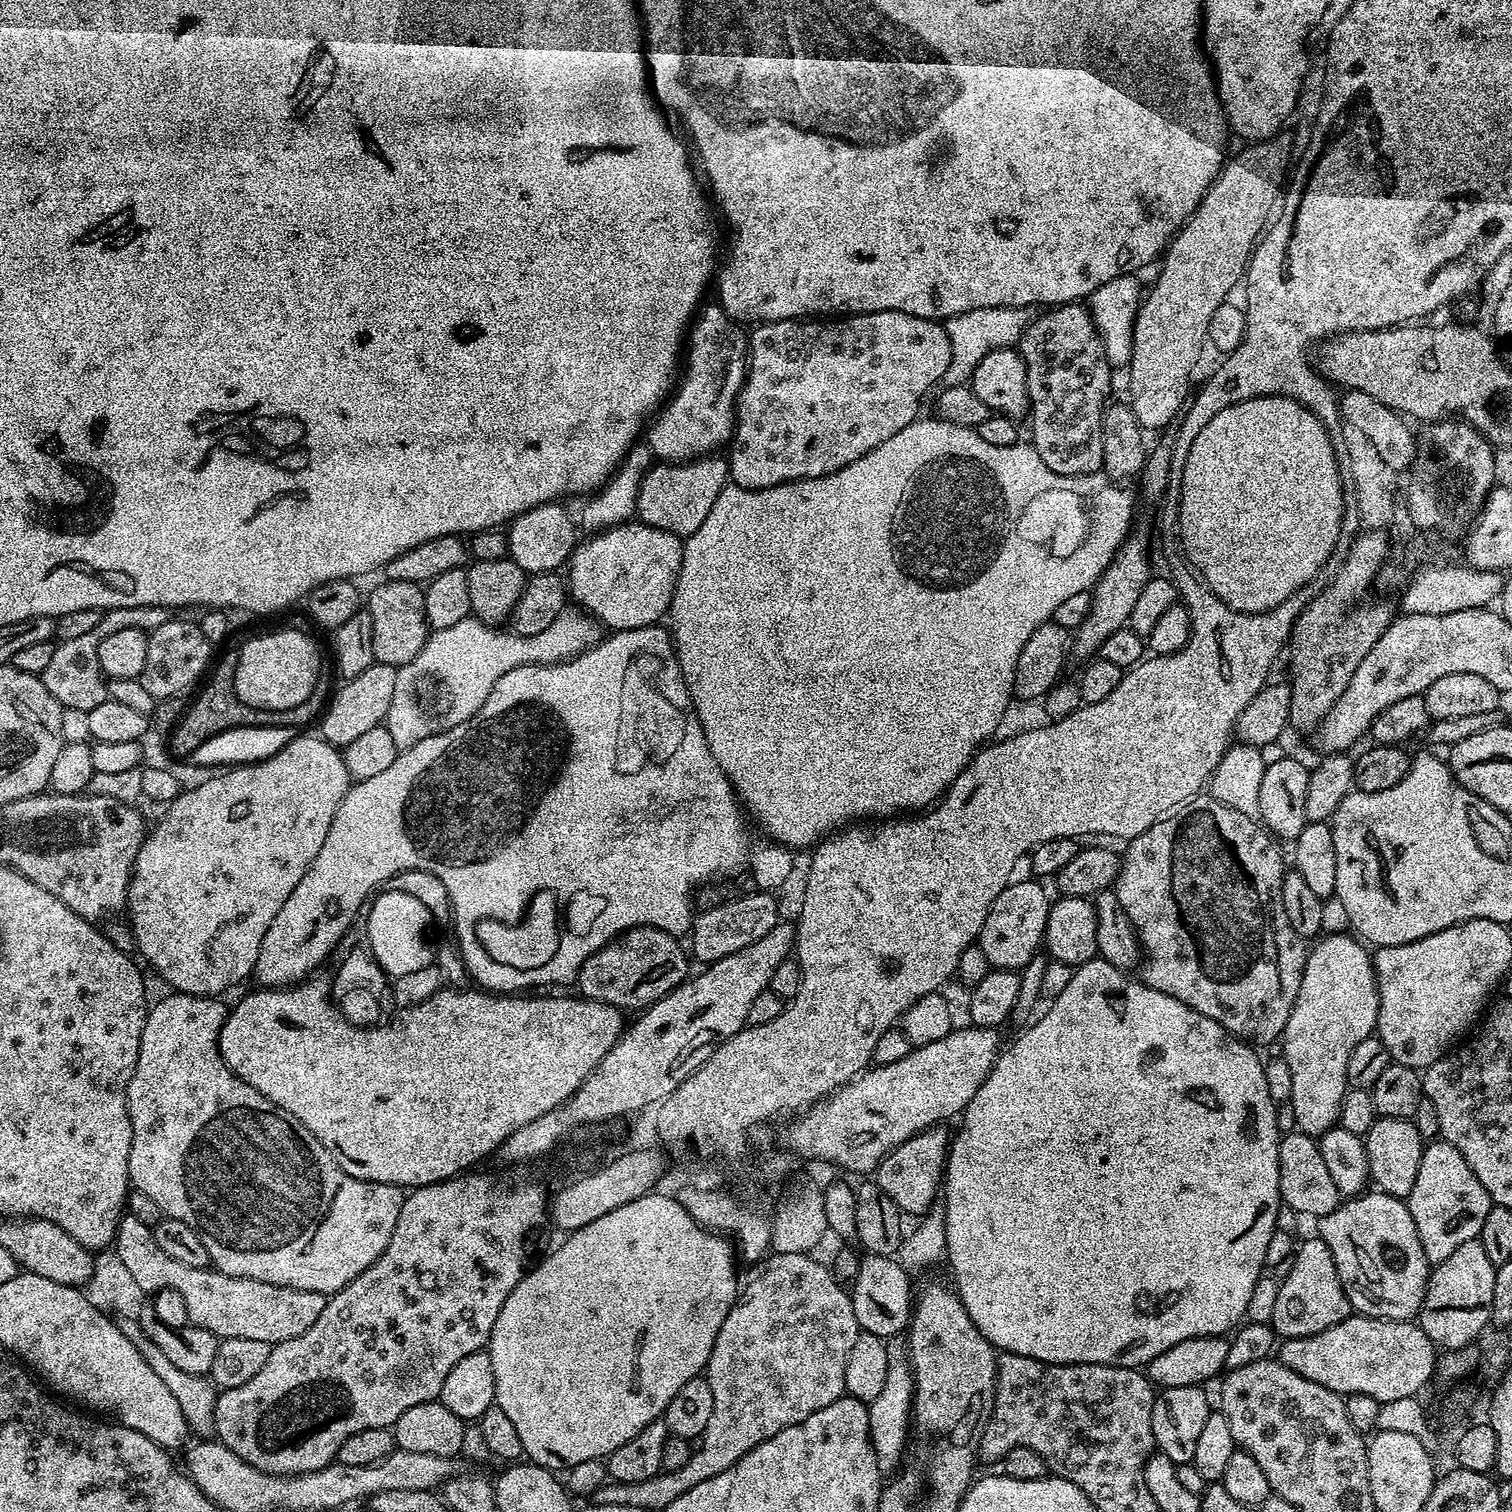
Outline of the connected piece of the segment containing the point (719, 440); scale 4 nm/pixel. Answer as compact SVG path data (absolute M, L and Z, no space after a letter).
M719 303L707 304L697 311L690 325L682 375L658 415L646 428L648 449L660 462L698 460L715 453L731 441L736 426L736 400L740 397L740 387L744 385L748 363L748 336L740 329L743 327L739 323L724 313Z

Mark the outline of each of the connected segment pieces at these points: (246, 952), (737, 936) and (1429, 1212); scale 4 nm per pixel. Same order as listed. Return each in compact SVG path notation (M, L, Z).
M296 734L296 735L293 735L293 738L292 738L292 741L291 741L291 742L289 742L289 744L287 744L287 745L286 745L286 746L282 746L282 750L278 750L278 754L274 754L274 755L273 755L273 756L271 756L271 757L270 757L270 758L266 758L266 759L265 759L265 760L258 760L258 761L256 761L256 763L255 763L255 764L242 764L242 765L239 765L239 766L232 766L232 767L229 767L229 768L228 768L228 769L227 769L227 770L224 770L224 771L221 771L221 772L220 772L220 773L219 773L219 774L212 774L212 775L209 775L209 776L212 776L212 777L210 777L210 778L209 778L209 780L204 780L204 781L202 781L202 782L201 782L201 784L196 784L196 785L194 785L194 786L193 786L193 788L188 788L188 787L185 787L185 788L184 788L184 789L183 789L183 791L181 791L181 793L180 793L180 795L179 795L179 796L177 796L177 797L176 797L176 799L175 799L175 800L173 800L173 801L172 801L172 803L171 803L171 804L169 804L169 805L167 805L167 807L165 807L165 808L164 808L164 809L163 809L163 812L164 812L164 817L162 817L162 818L161 818L161 820L160 820L160 821L158 821L158 822L157 822L157 824L156 824L156 825L154 825L154 826L153 826L153 828L152 828L152 825L151 825L151 828L150 828L150 831L149 831L149 832L148 832L148 833L147 833L147 835L145 835L145 838L144 838L144 841L143 841L143 842L142 842L142 846L141 846L141 847L140 847L140 849L138 849L138 850L137 850L137 851L136 851L136 859L135 859L135 861L134 861L134 867L133 867L133 869L132 869L132 874L131 874L131 877L130 877L130 883L129 883L129 885L128 885L128 903L127 903L127 905L126 905L126 917L127 917L127 916L128 916L128 920L129 920L129 922L130 922L130 923L132 923L132 936L133 936L133 938L134 938L134 939L136 939L136 948L137 948L137 950L138 950L138 951L140 951L140 952L141 952L141 954L142 954L142 955L144 955L144 956L145 956L145 958L146 958L146 959L148 959L148 964L149 964L149 966L150 966L150 967L152 967L152 968L149 968L149 969L151 969L151 971L152 971L152 972L153 972L153 973L155 973L155 975L158 975L158 976L160 976L160 977L161 977L161 978L162 978L162 979L163 979L163 980L164 980L164 981L166 981L166 982L167 982L167 983L168 983L168 984L169 984L169 986L171 986L171 988L172 988L172 989L174 989L174 990L175 990L175 991L178 991L178 992L185 992L185 993L186 993L186 994L190 994L190 995L191 995L191 996L210 996L210 997L213 997L213 998L220 998L220 997L223 997L223 996L224 996L224 995L225 995L225 994L224 994L224 993L223 993L223 992L224 992L224 991L226 991L226 990L227 990L227 988L232 988L232 987L234 987L234 986L235 986L235 984L240 984L240 983L242 983L242 982L243 982L243 980L244 980L244 979L246 979L246 978L247 978L247 976L248 976L248 979L249 979L249 977L251 977L251 976L252 976L252 975L253 975L253 973L255 973L255 970L256 970L256 963L257 963L257 962L258 962L258 954L259 954L259 953L260 953L260 947L261 947L261 946L262 946L262 938L266 938L266 930L270 930L270 922L274 922L274 914L278 914L278 910L282 910L282 905L284 905L284 904L285 904L285 903L286 903L286 898L290 898L290 894L294 894L294 886L298 886L298 882L302 882L302 874L306 874L306 870L310 870L310 866L311 866L311 865L312 865L312 863L313 863L313 862L314 862L314 858L318 858L318 850L322 850L322 842L326 842L326 834L330 834L330 822L334 822L334 814L335 814L335 813L336 813L336 811L337 811L337 810L338 810L338 806L339 806L339 805L340 805L340 803L341 803L341 802L342 802L342 798L343 798L343 797L344 797L344 796L345 796L345 795L346 795L346 793L347 793L347 792L348 792L348 789L349 789L349 787L350 787L350 779L349 779L349 776L348 776L348 772L347 772L347 768L346 768L346 762L345 762L345 761L344 761L344 758L343 758L343 755L342 755L342 752L341 752L341 749L340 749L340 748L339 748L339 747L337 747L337 745L335 745L335 744L333 744L333 743L331 743L331 742L329 742L329 741L328 741L328 740L327 740L327 739L324 739L324 738L321 738L321 737L320 737L320 736L319 736L319 735L317 735L317 736L318 736L318 737L316 737L316 736L304 736L304 735L308 735L308 734Z
M752 890L749 896L740 896L737 900L728 900L725 904L716 904L713 908L706 909L701 916L699 913L693 919L690 929L690 937L692 936L692 948L690 944L691 955L695 959L697 956L702 962L701 965L707 966L716 960L721 960L738 950L742 950L745 946L750 946L750 942L758 942L758 938L770 934L770 930L774 930L774 926L781 923L782 920L780 908L776 905L776 900L772 896L775 895L768 890Z
M1439 1138L1433 1139L1425 1147L1422 1162L1418 1162L1414 1190L1410 1190L1406 1203L1410 1218L1414 1218L1422 1250L1432 1266L1446 1262L1446 1258L1450 1258L1458 1246L1477 1239L1482 1222L1486 1222L1486 1214L1490 1214L1494 1206L1486 1186L1482 1186L1482 1182L1474 1178L1474 1170L1466 1166L1466 1158L1462 1158L1454 1146Z

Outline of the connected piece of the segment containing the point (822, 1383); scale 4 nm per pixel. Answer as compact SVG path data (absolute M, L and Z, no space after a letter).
M802 1253L769 1254L755 1265L753 1272L756 1273L749 1278L748 1285L739 1289L736 1304L730 1314L726 1314L726 1322L722 1322L718 1338L714 1338L714 1350L708 1359L706 1379L710 1394L714 1394L714 1414L710 1414L706 1430L698 1437L698 1447L693 1451L690 1462L686 1462L682 1470L661 1471L659 1476L646 1482L605 1482L595 1494L595 1503L662 1510L670 1506L674 1498L698 1486L698 1482L706 1482L706 1478L714 1478L714 1474L722 1474L722 1470L730 1470L738 1458L766 1442L766 1438L774 1438L778 1430L786 1430L786 1426L794 1426L802 1422L802 1418L810 1418L814 1410L822 1410L822 1406L830 1406L830 1402L845 1395L846 1362L854 1347L854 1338L858 1338L861 1329L855 1320L849 1289L839 1284L831 1271L812 1272L816 1268L812 1258Z

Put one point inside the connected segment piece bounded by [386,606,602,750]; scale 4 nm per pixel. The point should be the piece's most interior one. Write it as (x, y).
(466, 659)

